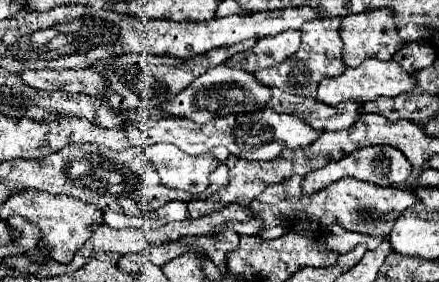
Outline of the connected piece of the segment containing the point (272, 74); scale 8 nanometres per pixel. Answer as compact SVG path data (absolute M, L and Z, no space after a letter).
M319 18L311 22L305 22L301 29L301 45L298 51L285 60L285 64L277 64L273 68L265 68L261 72L255 72L255 76L261 80L261 84L269 88L279 88L289 94L301 94L301 96L317 96L317 86L323 78L333 78L345 72L345 62L341 58L343 42L337 36L341 18Z

